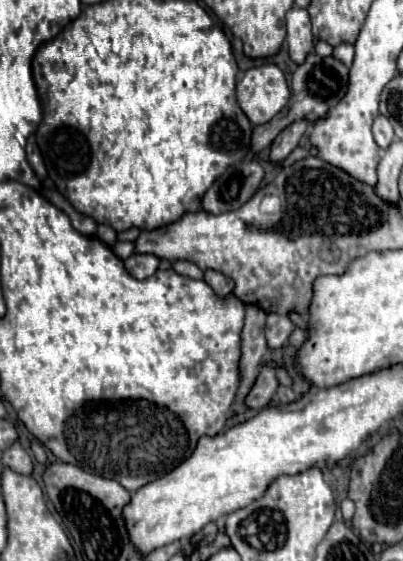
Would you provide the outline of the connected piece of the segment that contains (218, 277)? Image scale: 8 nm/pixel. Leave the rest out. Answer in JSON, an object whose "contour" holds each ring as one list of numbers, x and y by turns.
{"contour":[[206,269,204,271,204,281,212,287,212,291,220,297,220,299,226,299,232,291,234,291,234,281,224,277,220,271,214,271,214,269]]}

